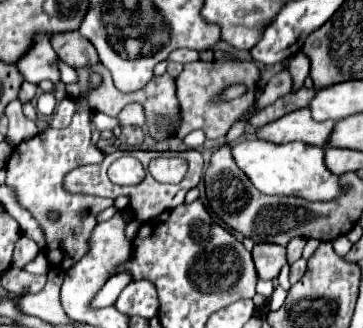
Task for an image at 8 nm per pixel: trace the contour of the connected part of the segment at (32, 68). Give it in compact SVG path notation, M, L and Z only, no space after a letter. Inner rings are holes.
M36 34L34 44L28 48L28 52L20 60L16 60L16 68L22 74L22 78L32 84L38 84L42 80L60 82L56 60L58 56L50 46L46 34Z

